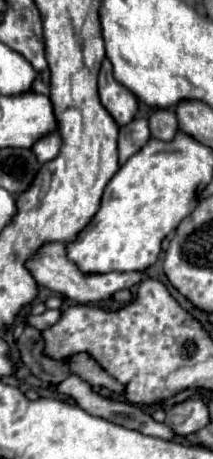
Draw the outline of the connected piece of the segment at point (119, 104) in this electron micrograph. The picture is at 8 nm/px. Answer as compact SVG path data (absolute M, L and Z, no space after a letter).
M110 59L102 61L102 69L98 77L98 91L100 91L102 105L106 107L106 111L114 117L118 125L126 125L134 119L138 111L138 99L122 83L114 79Z

